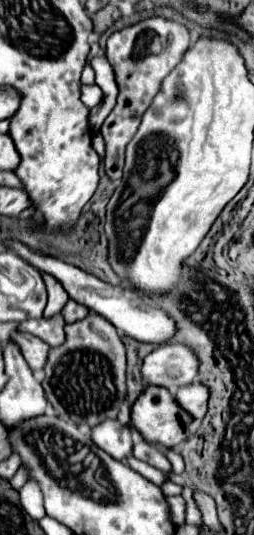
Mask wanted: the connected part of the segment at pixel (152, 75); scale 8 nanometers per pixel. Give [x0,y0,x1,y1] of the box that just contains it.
[100,16,190,180]

